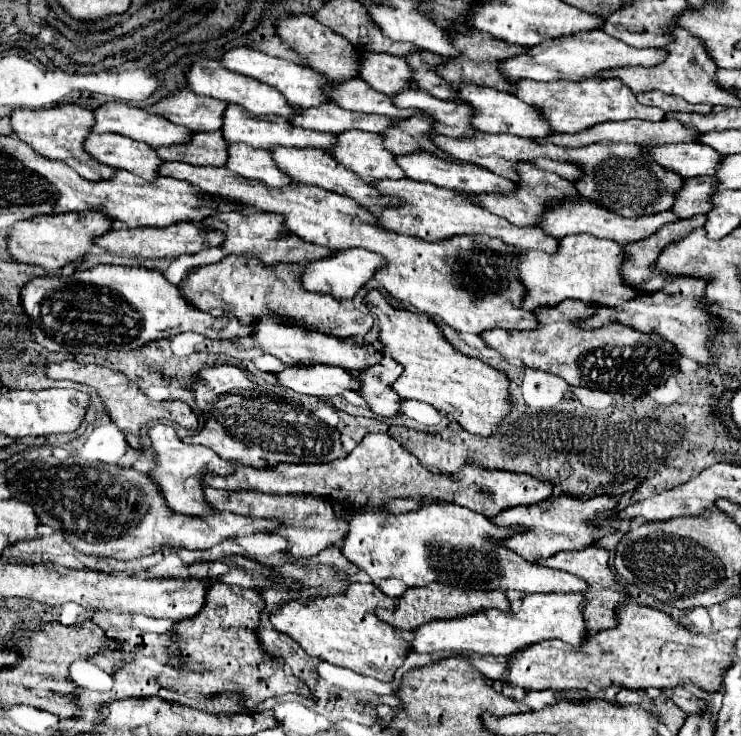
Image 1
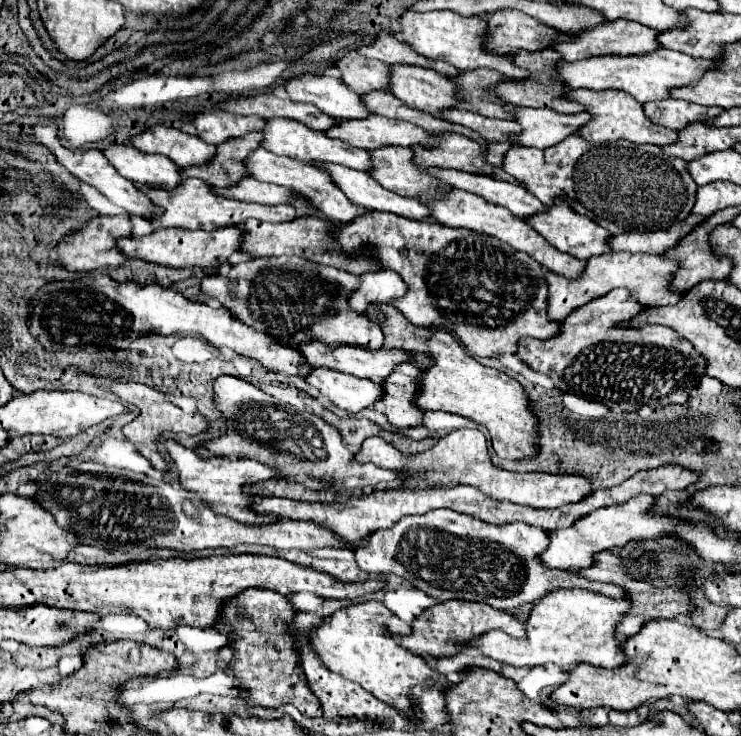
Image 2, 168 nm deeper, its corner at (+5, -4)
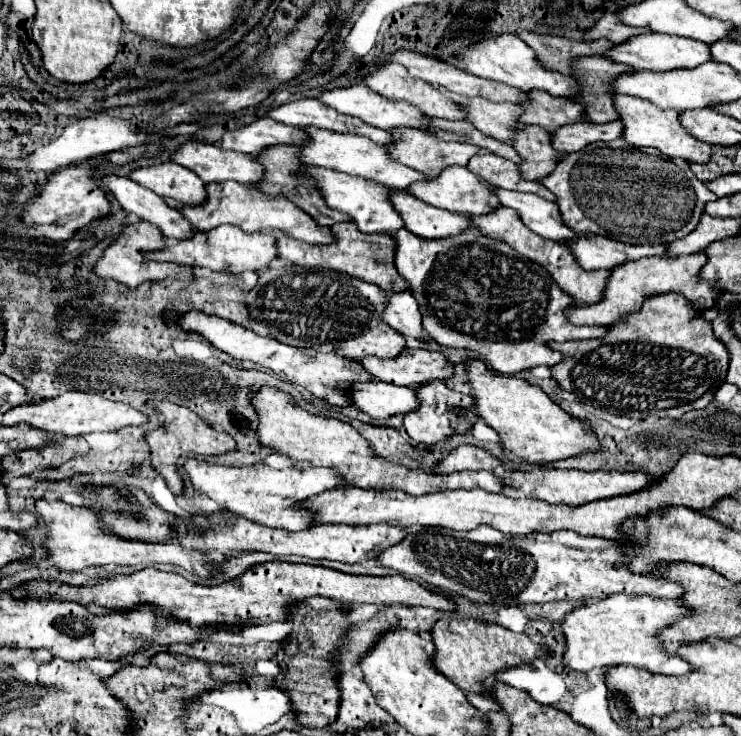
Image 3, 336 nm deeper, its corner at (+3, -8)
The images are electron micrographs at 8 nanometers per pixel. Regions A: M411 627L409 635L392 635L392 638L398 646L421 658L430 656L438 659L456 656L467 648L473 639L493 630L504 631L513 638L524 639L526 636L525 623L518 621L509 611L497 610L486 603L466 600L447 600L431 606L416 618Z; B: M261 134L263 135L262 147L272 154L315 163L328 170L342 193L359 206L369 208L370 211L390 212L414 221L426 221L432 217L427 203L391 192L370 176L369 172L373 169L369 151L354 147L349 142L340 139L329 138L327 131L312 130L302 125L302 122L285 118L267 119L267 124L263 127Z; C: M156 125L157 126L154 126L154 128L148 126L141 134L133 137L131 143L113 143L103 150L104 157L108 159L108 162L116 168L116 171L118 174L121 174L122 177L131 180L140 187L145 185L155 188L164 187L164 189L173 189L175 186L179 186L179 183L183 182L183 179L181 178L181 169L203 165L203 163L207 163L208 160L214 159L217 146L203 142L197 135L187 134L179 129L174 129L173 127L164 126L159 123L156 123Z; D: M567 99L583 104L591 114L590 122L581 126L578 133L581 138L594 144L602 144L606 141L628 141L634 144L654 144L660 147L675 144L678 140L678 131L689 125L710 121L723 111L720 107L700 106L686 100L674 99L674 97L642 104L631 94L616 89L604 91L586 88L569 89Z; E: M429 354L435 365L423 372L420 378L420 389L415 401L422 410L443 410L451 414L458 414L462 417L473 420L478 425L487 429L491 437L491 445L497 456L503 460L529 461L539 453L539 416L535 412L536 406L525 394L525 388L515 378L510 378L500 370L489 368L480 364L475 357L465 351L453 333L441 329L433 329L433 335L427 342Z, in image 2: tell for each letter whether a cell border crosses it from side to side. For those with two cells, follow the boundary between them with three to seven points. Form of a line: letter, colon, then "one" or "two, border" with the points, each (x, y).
A: one
B: two, border (316, 164), (318, 162), (334, 163), (368, 173)
C: two, border (130, 145), (147, 153), (167, 156), (180, 169)
D: two, border (643, 104), (643, 112), (651, 121), (666, 125), (677, 131)
E: one

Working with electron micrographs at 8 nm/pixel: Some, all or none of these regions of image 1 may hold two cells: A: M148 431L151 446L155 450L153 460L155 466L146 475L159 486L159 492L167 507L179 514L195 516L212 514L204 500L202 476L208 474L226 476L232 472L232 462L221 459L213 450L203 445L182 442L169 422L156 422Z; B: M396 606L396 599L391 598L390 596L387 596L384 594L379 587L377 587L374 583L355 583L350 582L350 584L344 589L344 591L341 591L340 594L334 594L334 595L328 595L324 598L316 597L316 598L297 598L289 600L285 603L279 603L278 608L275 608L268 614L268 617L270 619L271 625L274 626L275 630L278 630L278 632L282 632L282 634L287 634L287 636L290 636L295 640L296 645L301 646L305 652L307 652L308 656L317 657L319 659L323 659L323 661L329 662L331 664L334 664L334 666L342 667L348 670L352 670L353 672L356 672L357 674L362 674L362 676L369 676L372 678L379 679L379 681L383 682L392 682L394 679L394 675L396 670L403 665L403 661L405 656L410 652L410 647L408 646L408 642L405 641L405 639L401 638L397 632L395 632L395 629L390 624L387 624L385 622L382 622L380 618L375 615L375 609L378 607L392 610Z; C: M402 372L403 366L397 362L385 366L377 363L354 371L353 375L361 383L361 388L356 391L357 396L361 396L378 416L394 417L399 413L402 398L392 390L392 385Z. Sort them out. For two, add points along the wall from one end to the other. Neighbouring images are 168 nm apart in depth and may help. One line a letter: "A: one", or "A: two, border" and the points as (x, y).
A: one
B: one
C: one

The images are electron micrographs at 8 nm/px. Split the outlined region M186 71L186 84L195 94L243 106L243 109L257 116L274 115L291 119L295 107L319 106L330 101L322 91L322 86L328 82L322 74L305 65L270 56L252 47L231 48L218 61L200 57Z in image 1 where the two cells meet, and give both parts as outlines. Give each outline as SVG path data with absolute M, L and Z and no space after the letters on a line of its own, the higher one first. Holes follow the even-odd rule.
M247 46L231 48L231 50L221 56L218 62L226 67L227 70L231 70L231 72L243 74L243 76L251 77L262 82L262 84L276 88L286 98L290 107L307 108L319 106L319 104L330 101L330 98L322 91L322 86L326 85L328 79L324 78L322 74L314 72L311 68L307 68L305 65L296 64L283 58L276 58L276 56L270 56L266 52L260 52Z
M200 57L193 62L185 72L186 84L189 89L195 94L216 98L216 100L233 103L235 105L243 106L243 109L248 110L250 114L257 116L274 115L283 118L291 119L295 114L295 107L290 107L283 94L272 86L262 84L251 77L243 76L227 70L217 60L209 59L207 57Z

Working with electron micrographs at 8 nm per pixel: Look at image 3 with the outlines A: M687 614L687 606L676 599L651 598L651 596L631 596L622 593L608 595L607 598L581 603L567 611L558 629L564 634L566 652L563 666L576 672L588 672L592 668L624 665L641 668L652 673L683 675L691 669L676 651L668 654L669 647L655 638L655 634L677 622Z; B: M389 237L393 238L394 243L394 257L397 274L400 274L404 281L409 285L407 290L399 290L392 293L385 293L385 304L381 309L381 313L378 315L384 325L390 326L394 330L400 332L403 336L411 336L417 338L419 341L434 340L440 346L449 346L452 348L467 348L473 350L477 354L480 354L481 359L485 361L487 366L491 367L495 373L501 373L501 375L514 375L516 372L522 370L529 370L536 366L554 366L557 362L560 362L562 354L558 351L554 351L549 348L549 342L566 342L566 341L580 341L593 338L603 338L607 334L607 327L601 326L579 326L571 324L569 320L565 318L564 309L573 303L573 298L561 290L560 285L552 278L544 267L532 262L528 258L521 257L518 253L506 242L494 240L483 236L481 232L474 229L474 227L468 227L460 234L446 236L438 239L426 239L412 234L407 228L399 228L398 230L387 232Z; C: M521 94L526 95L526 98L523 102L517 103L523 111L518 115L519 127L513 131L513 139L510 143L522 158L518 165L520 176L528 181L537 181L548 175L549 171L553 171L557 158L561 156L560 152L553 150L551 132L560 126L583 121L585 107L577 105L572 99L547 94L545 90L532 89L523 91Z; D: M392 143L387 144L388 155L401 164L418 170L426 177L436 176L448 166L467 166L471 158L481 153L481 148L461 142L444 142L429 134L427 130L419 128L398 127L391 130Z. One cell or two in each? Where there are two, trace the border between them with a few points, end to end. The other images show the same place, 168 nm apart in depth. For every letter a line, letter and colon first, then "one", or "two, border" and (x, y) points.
A: one
B: two, border (409, 288), (421, 313), (421, 327), (429, 338)
C: two, border (519, 126), (527, 124), (539, 125), (550, 133)
D: one

